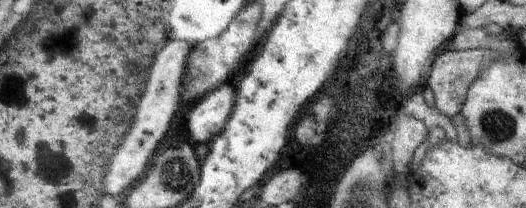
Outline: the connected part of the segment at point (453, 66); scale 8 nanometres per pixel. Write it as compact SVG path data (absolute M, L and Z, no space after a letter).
M444 49L441 54L436 56L430 65L431 69L425 81L426 87L432 93L435 110L449 120L459 113L469 84L473 82L473 78L477 78L477 74L481 70L485 70L489 66L489 62L493 62L493 58L495 58L495 54L489 49L468 49L466 51Z

